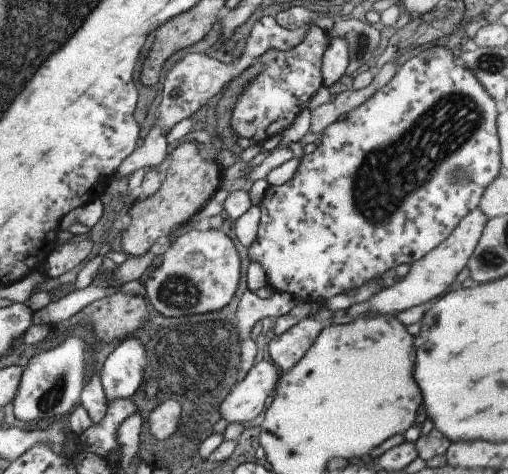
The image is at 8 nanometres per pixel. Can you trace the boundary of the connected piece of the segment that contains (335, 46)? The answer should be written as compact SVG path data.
M331 38L330 46L322 55L322 85L331 87L335 85L343 74L349 63L349 46L346 39Z

